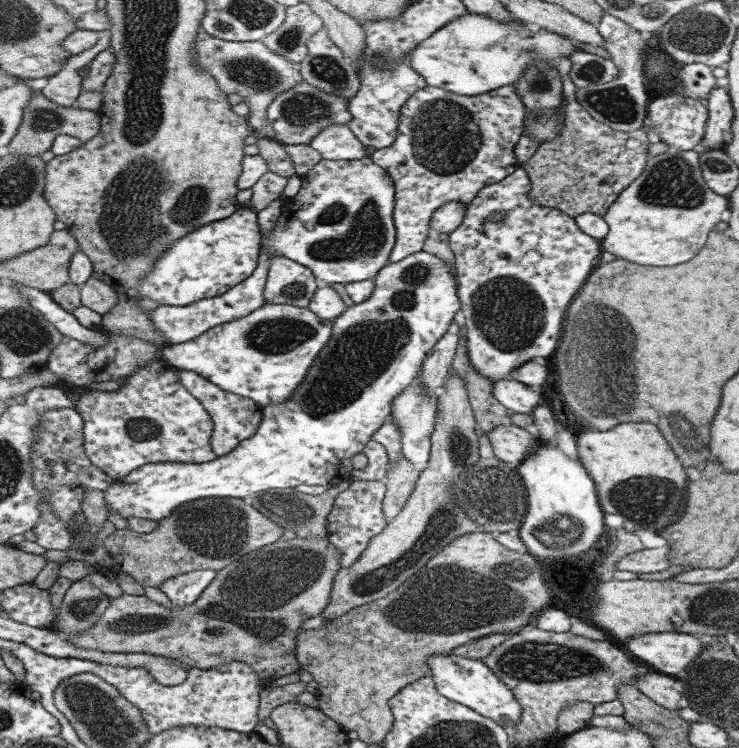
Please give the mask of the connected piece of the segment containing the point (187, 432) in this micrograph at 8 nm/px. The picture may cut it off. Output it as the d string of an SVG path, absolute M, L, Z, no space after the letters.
M163 356L156 357L147 367L136 369L132 376L124 378L124 386L114 391L85 390L78 401L73 401L84 419L84 446L91 463L101 468L114 480L124 479L143 464L166 461L192 464L215 460L217 454L211 445L213 420L202 403L188 392L178 380L176 367L168 364Z

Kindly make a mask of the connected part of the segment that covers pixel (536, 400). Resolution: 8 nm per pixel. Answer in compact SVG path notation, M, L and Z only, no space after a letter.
M509 377L506 380L498 380L496 384L493 384L492 394L506 408L514 413L522 414L532 414L532 410L538 404L544 402L542 399L546 398L544 393L536 393L526 384Z

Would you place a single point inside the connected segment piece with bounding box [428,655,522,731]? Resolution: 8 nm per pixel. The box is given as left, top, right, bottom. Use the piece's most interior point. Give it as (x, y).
(467, 681)

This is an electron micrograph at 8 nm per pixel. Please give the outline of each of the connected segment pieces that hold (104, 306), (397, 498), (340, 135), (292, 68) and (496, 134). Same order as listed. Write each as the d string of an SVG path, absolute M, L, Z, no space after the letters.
M91 276L82 284L81 304L98 314L106 314L117 303L117 290L113 284Z
M405 457L394 464L389 463L385 474L385 497L383 498L383 513L389 521L394 518L407 503L414 492L421 471Z
M342 123L324 128L318 136L314 136L314 140L310 140L309 146L316 149L322 159L358 160L367 156L365 147Z
M204 29L195 40L195 64L216 81L224 94L240 94L244 104L250 106L248 123L256 135L274 139L274 129L266 123L268 105L276 96L294 88L303 77L296 64L285 56L270 50L262 40L234 42L210 36Z
M426 85L414 92L402 108L398 133L392 146L375 150L372 162L387 172L395 182L395 209L393 221L396 241L388 263L420 252L429 237L429 222L437 208L447 202L469 203L486 185L510 176L521 167L515 155L516 144L523 134L525 108L514 85L506 85L477 95L459 95L443 88Z

